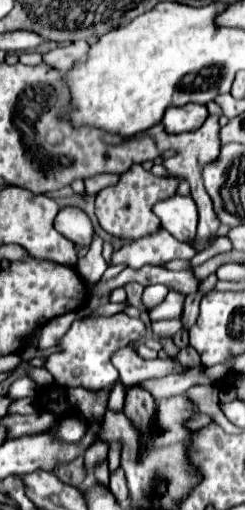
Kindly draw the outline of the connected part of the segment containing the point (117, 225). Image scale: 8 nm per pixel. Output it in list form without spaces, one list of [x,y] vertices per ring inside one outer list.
[[[134,165],[120,175],[120,181],[116,185],[106,187],[96,195],[96,217],[106,233],[132,241],[160,229],[158,217],[152,215],[152,205],[172,195],[176,195],[174,177],[154,177],[150,171],[144,171],[142,165]]]

